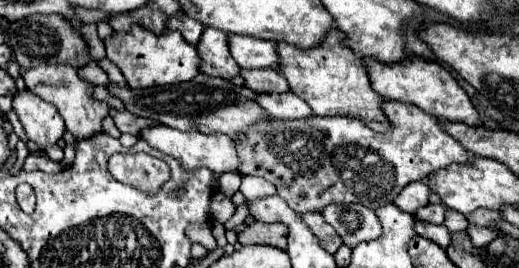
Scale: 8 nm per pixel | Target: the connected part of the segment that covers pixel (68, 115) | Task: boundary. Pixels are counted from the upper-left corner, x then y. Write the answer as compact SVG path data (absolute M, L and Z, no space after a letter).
M39 65L33 69L21 69L21 75L25 79L25 85L31 93L39 95L41 99L49 101L57 107L59 115L65 121L65 129L75 139L89 139L97 133L101 133L101 121L109 115L109 105L103 101L97 101L93 97L95 85L79 77L79 69L71 65Z

